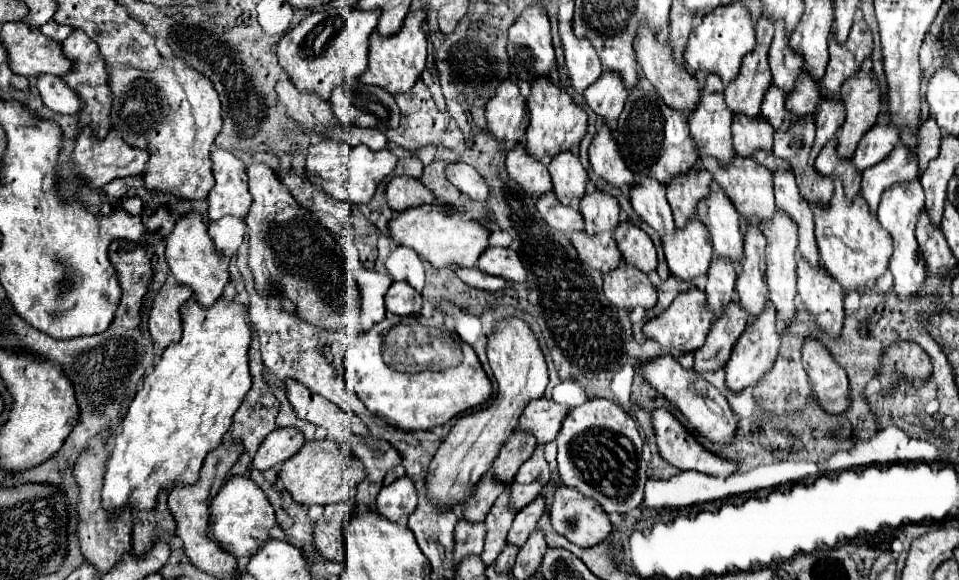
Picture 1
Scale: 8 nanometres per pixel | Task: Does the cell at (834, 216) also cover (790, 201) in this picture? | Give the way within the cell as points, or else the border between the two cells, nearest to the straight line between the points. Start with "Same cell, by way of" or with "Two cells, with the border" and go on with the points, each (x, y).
Two cells, with the border (813, 209), (815, 239), (819, 248), (821, 267)

